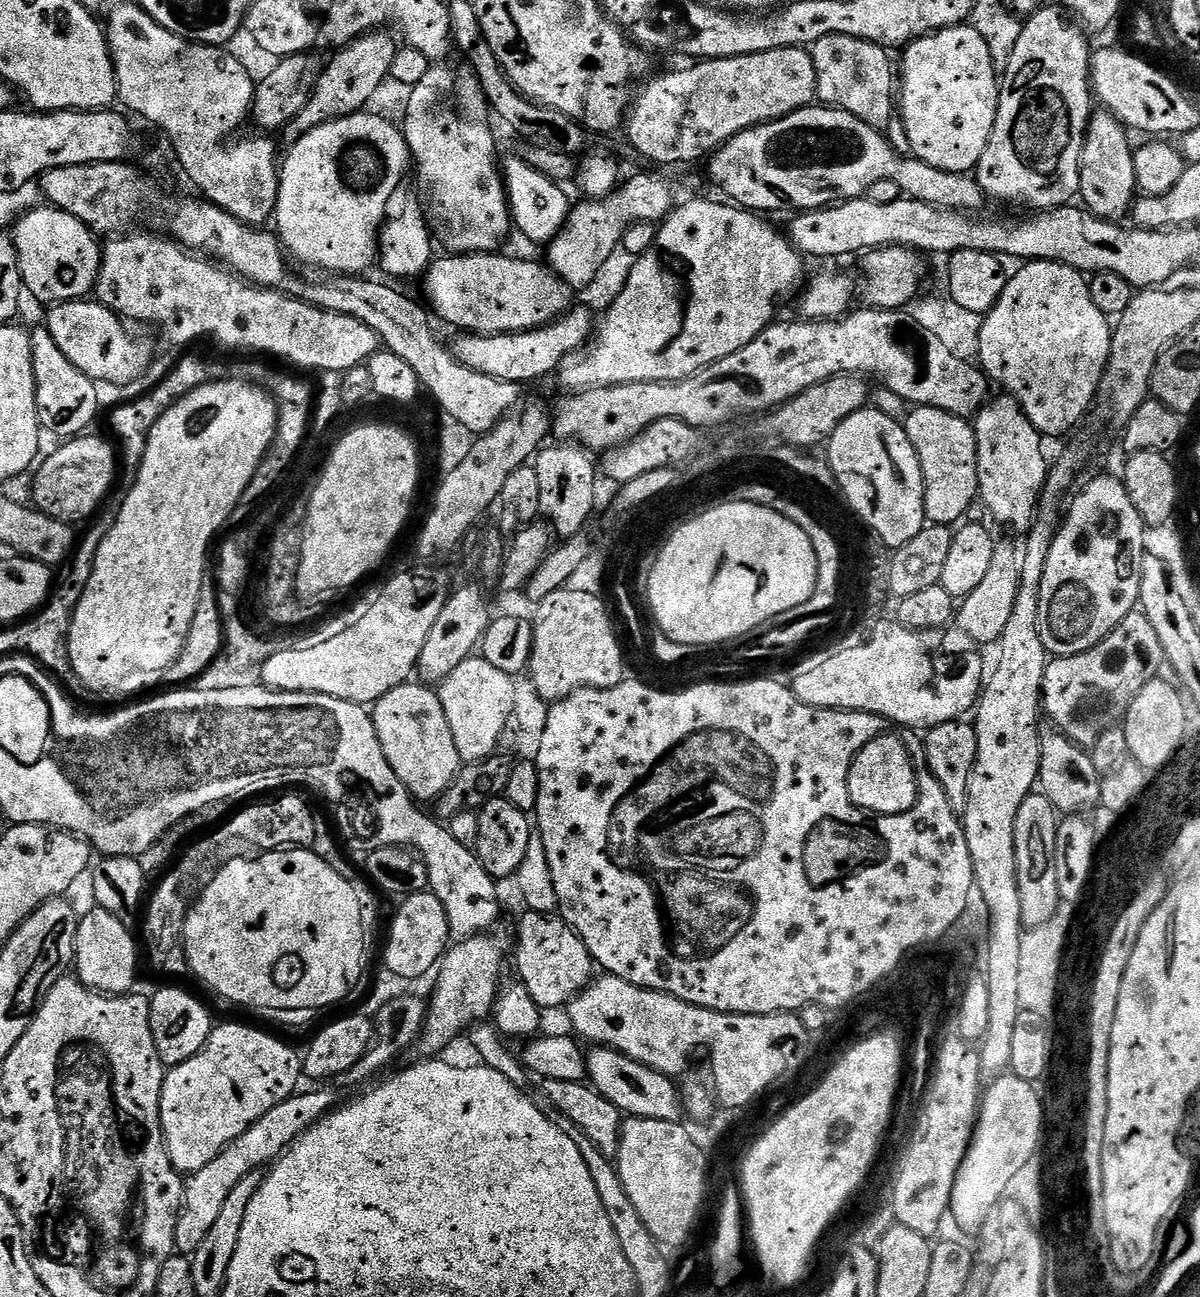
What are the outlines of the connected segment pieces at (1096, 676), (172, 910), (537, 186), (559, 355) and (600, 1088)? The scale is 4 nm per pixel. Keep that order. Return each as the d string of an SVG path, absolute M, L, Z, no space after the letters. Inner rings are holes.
M1134 610L1113 632L1102 642L1090 646L1082 654L1073 656L1057 656L1049 659L1044 675L1044 686L1042 689L1042 712L1048 716L1051 723L1064 736L1069 736L1075 744L1085 750L1091 750L1106 729L1119 725L1124 715L1130 710L1134 698L1146 686L1148 680L1157 679L1160 666L1165 662L1165 654L1162 650L1162 642L1158 642L1158 633L1154 626L1150 626L1150 618L1146 618L1143 611Z
M284 796L281 800L270 801L269 804L256 804L253 808L242 809L236 817L234 816L225 819L219 827L200 838L205 840L197 839L195 841L197 844L188 853L185 851L171 865L170 871L163 877L165 880L157 886L152 901L151 896L147 901L142 928L144 924L144 940L148 943L148 956L156 963L157 970L165 972L168 976L180 976L183 972L189 971L188 961L184 958L183 931L168 931L175 924L176 927L183 925L194 893L208 881L213 880L219 868L226 866L231 860L251 857L253 853L279 852L290 848L311 849L315 845L312 843L316 840L316 816L312 813L311 806L300 796Z
M523 155L512 156L503 161L504 189L508 192L508 207L512 210L515 231L521 232L528 240L547 246L564 229L570 213L568 196L561 185L548 176L543 176L534 166L530 166Z
M576 306L565 312L559 320L553 320L552 323L543 324L541 328L529 332L503 332L493 336L483 334L457 336L460 337L456 341L451 341L450 351L459 364L466 365L470 370L478 370L478 374L490 374L490 378L527 386L531 380L540 380L543 376L550 375L552 371L553 375L569 357L579 353L593 339L594 320L592 324L591 314L586 309Z
M593 1047L587 1053L588 1061L587 1079L590 1081L591 1087L597 1092L603 1094L611 1104L618 1106L621 1113L627 1114L632 1118L642 1120L661 1120L662 1122L677 1122L682 1116L682 1092L678 1087L677 1081L671 1076L664 1076L660 1072L655 1072L653 1068L646 1067L645 1064L639 1064L629 1058L623 1056L621 1052L615 1052L612 1048Z

